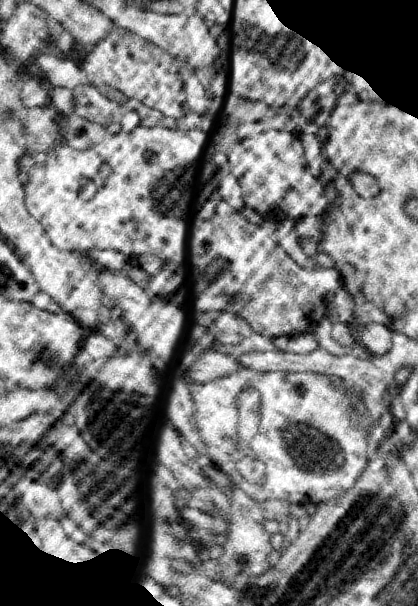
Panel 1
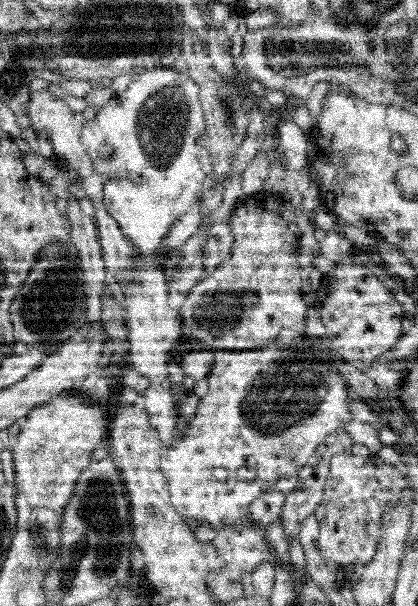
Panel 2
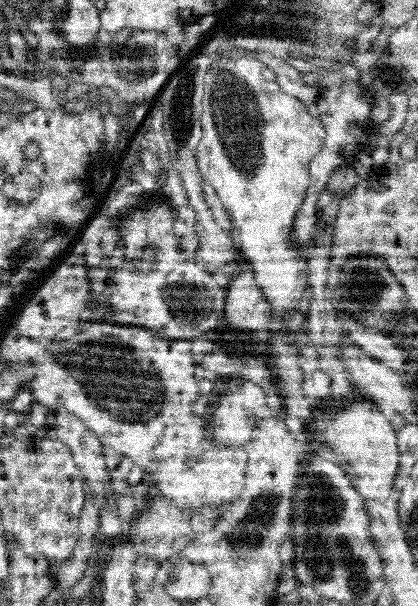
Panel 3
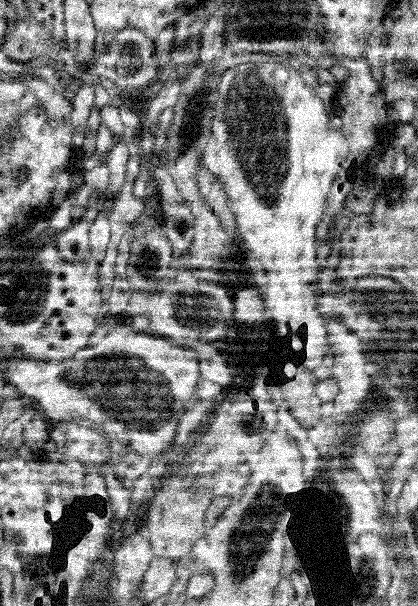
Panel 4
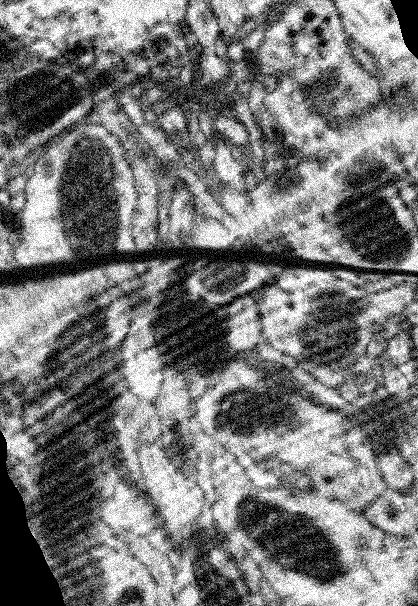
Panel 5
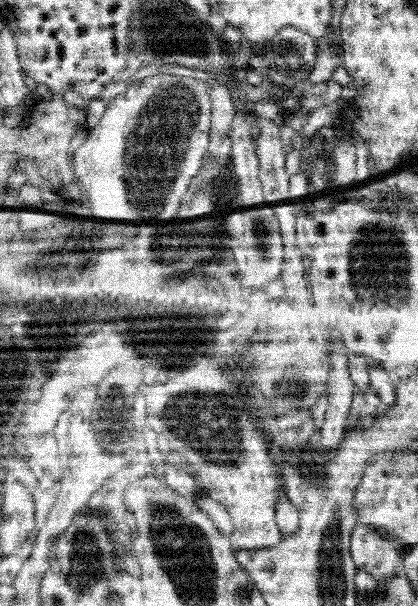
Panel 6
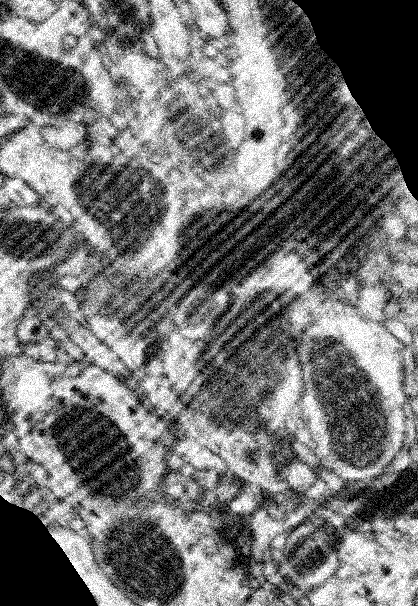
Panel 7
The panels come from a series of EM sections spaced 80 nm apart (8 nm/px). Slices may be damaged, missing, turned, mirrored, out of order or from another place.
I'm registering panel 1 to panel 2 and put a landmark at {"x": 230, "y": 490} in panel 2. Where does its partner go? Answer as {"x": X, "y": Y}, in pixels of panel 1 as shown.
{"x": 83, "y": 176}

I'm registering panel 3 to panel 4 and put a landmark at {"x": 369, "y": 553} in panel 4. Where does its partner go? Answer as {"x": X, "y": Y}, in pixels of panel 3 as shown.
{"x": 367, "y": 554}

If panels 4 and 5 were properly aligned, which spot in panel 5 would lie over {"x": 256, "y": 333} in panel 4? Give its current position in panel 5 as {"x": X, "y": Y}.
{"x": 178, "y": 323}

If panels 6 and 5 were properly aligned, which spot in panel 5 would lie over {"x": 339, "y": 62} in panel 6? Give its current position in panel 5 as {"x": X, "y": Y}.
{"x": 212, "y": 26}

